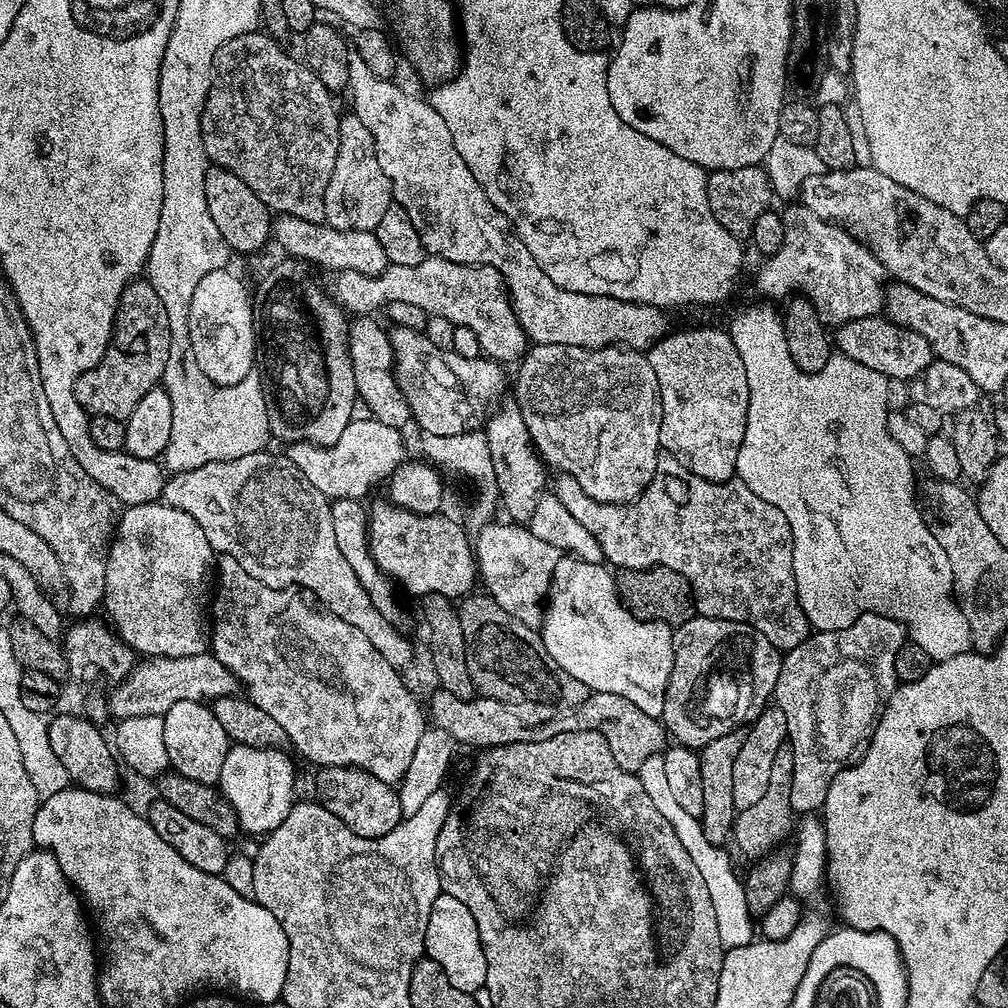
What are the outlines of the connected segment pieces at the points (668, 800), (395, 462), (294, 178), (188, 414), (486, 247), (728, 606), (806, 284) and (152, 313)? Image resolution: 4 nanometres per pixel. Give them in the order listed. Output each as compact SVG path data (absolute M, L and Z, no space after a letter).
M663 755L646 758L638 775L650 802L654 802L658 814L662 814L666 822L670 822L678 842L682 842L682 847L686 849L686 854L690 854L694 866L698 866L698 874L702 874L702 882L706 882L706 890L710 890L710 902L714 906L714 918L718 918L718 938L722 938L722 946L727 950L753 943L754 917L746 904L746 890L741 873L736 873L731 858L724 853L725 849L721 845L712 844L710 838L706 838L700 817L682 810L682 805L674 799L674 794L670 794Z
M371 418L352 419L342 430L342 438L331 448L317 444L293 444L287 449L287 459L300 471L329 501L354 499L363 501L364 495L375 484L383 485L398 465L405 463L404 440L401 429L385 426L383 422Z
M253 30L246 34L238 34L238 38L230 38L230 42L226 42L220 47L212 63L214 75L208 97L204 103L204 117L200 123L202 146L204 147L204 153L207 154L209 161L215 167L225 168L234 174L238 174L238 178L242 178L242 182L246 182L246 186L250 186L250 190L254 190L256 197L273 213L302 218L306 222L318 224L324 219L326 186L330 182L330 174L334 174L334 158L338 158L341 113L336 112L336 104L332 101L335 100L334 94L329 88L322 86L322 82L318 82L318 78L314 78L314 74L308 68L308 65L301 62L297 57L296 61L290 53L283 52L275 43L279 44L267 31Z
M259 371L246 374L237 384L204 388L196 396L170 396L170 406L174 406L174 427L162 457L169 473L182 474L210 462L242 458L269 447L268 411Z
M355 50L349 51L348 65L350 78L346 89L352 95L351 111L370 130L374 138L374 150L378 154L378 166L382 166L382 174L390 178L392 198L395 203L410 214L410 222L414 222L414 230L422 238L422 246L428 256L437 256L455 264L475 264L497 268L500 277L510 293L512 309L516 311L516 320L528 335L533 345L544 343L562 343L565 346L586 348L602 348L621 345L630 349L647 350L669 331L670 325L661 309L653 304L642 304L634 300L619 300L609 296L587 296L570 290L562 290L544 273L542 266L534 262L534 254L526 250L523 242L516 237L516 229L486 198L482 186L470 174L470 166L462 162L462 154L458 154L458 146L454 146L454 138L450 138L450 130L438 110L434 110L427 99L411 100L392 80L378 78L366 67L366 62L358 58Z
M661 451L657 458L657 469L654 471L653 480L645 489L643 495L633 503L600 504L594 498L590 498L586 491L580 489L578 482L572 476L561 475L559 480L560 489L555 489L555 496L566 506L566 510L570 510L570 514L574 514L574 518L578 518L578 522L582 522L582 526L586 526L586 530L590 530L590 534L594 534L594 538L604 554L604 560L609 565L616 564L617 569L669 568L670 570L678 570L678 574L682 574L690 582L694 597L694 608L699 615L709 616L715 620L741 620L743 624L753 624L759 632L766 634L766 638L770 638L772 645L778 649L787 650L798 646L810 635L808 619L802 610L799 598L796 597L794 546L790 534L790 522L786 522L786 514L782 514L782 510L778 510L778 506L758 498L758 494L754 494L754 490L750 490L739 478L733 478L724 484L711 484L708 480L698 478L698 474L694 474L686 465L680 463L679 460L675 460L669 452Z
M799 202L783 209L782 215L782 246L763 261L756 276L756 288L764 295L761 297L777 302L793 294L805 296L825 326L839 326L854 318L877 315L884 305L886 273L868 246L860 243L848 229L818 218L818 214Z
M137 278L124 288L112 334L114 346L109 347L94 368L87 369L77 379L76 397L92 416L127 421L134 406L161 383L170 349L170 322L162 301L154 294L154 286L150 286L147 279Z

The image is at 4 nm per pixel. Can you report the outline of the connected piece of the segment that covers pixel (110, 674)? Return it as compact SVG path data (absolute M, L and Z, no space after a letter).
M90 622L78 623L82 624L69 623L62 636L64 656L68 660L68 674L73 681L76 679L89 692L89 696L84 700L85 710L83 709L87 719L101 722L100 720L109 719L110 716L109 701L105 693L126 679L133 666L137 664L138 656L107 623L104 623L105 625L86 624Z

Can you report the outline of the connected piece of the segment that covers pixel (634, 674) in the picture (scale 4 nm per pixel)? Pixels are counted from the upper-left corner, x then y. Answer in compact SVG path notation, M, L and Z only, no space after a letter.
M561 555L552 575L552 587L548 590L540 637L544 639L550 658L554 658L554 662L558 662L566 674L578 678L578 682L585 684L592 692L618 694L634 702L642 714L663 717L666 686L674 666L673 625L657 620L639 620L620 601L620 595L616 593L616 577L607 570L603 563L591 564L574 556Z

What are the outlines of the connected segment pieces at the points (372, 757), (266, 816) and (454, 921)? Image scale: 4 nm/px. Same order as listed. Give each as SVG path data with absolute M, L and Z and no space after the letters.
M229 556L219 557L214 572L214 599L210 604L210 652L236 676L244 688L248 687L246 689L248 699L258 706L262 706L262 710L266 710L266 714L270 714L270 718L274 718L274 722L278 722L287 743L292 743L310 763L316 764L315 766L327 766L333 762L351 762L353 765L363 766L367 772L374 774L374 778L384 780L390 785L399 782L406 774L410 758L413 757L414 750L417 749L418 738L425 730L426 712L423 707L420 709L419 702L412 697L411 690L404 685L404 680L400 677L401 673L398 669L390 666L390 662L386 662L386 658L382 658L382 654L378 654L378 650L372 645L370 638L366 638L366 634L362 634L362 630L358 630L358 626L350 626L350 622L342 622L342 618L338 618L338 614L325 608L319 598L313 592L309 592L307 588L271 588L266 586L262 582L258 582L258 578L246 574L246 570L242 570L242 566L238 566L238 562L234 562L234 558Z
M232 744L226 754L226 762L222 762L222 770L218 781L219 795L227 800L234 814L237 816L239 831L249 832L255 838L263 837L269 832L273 832L290 814L296 796L296 768L292 765L287 754L283 752L283 747L273 746L270 748L255 748L245 744Z
M441 891L430 906L430 918L426 922L424 935L424 951L431 955L446 978L457 990L479 993L486 982L486 958L484 947L478 934L478 926L474 922L474 914L466 910L466 902L454 898L449 892Z

